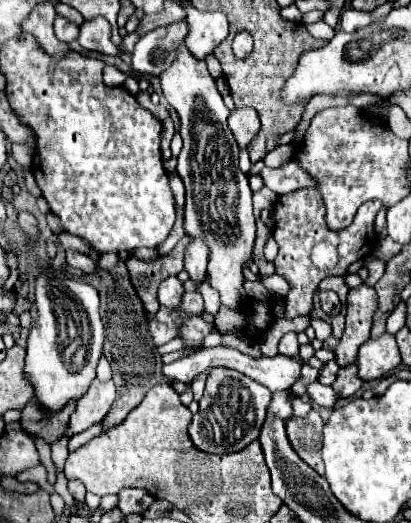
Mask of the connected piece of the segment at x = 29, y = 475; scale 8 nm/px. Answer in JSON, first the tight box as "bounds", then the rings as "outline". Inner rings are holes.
{"bounds":[17,464,53,492],"outline":[[[41,464],[35,466],[35,468],[31,468],[31,470],[21,472],[21,474],[17,476],[17,480],[19,480],[19,482],[35,482],[37,486],[45,488],[47,492],[53,492],[53,486],[47,482],[47,472],[45,472],[45,468],[43,468]]]}

